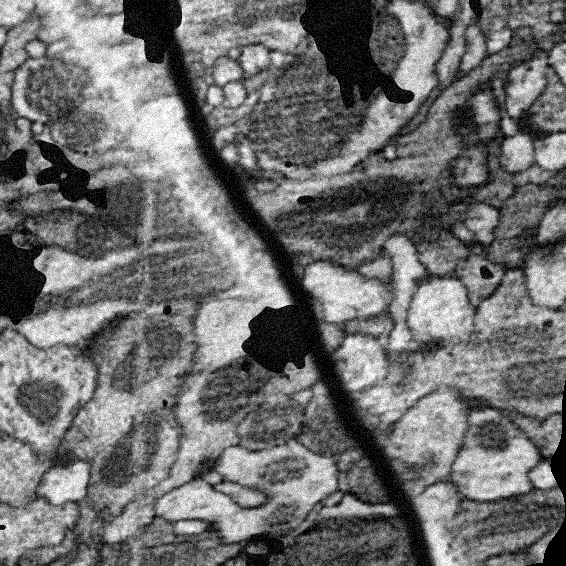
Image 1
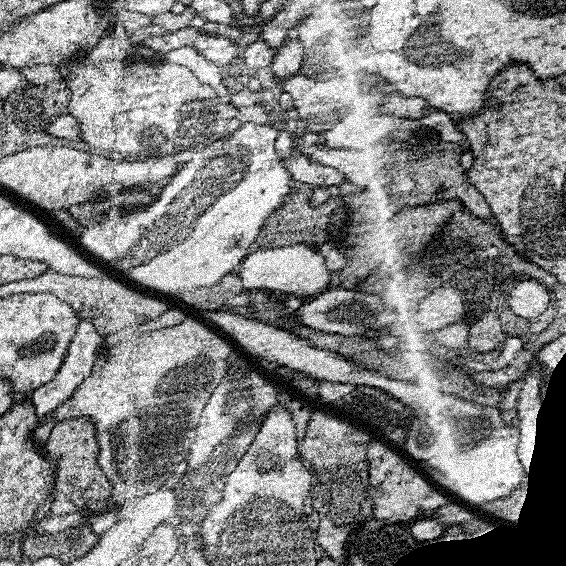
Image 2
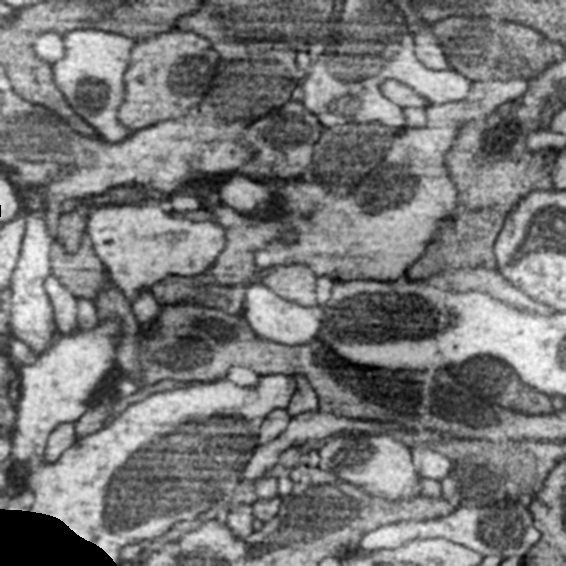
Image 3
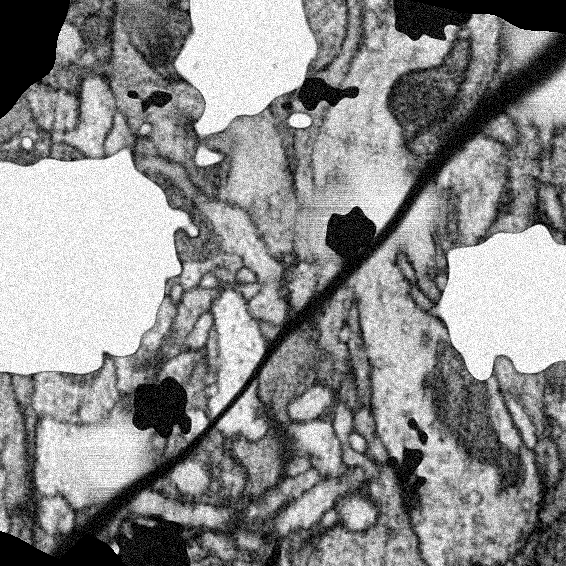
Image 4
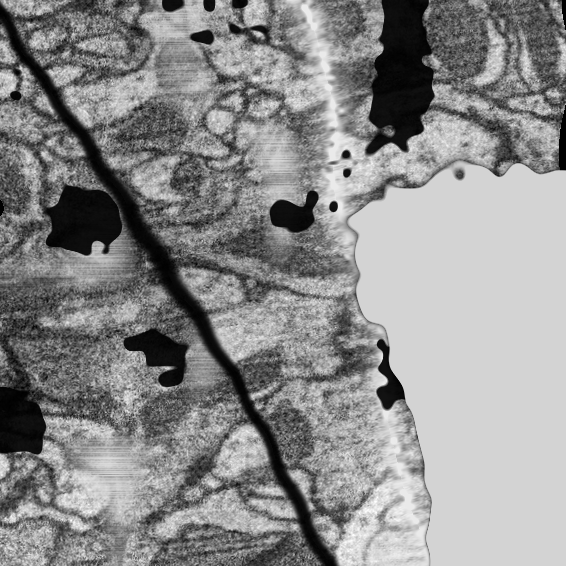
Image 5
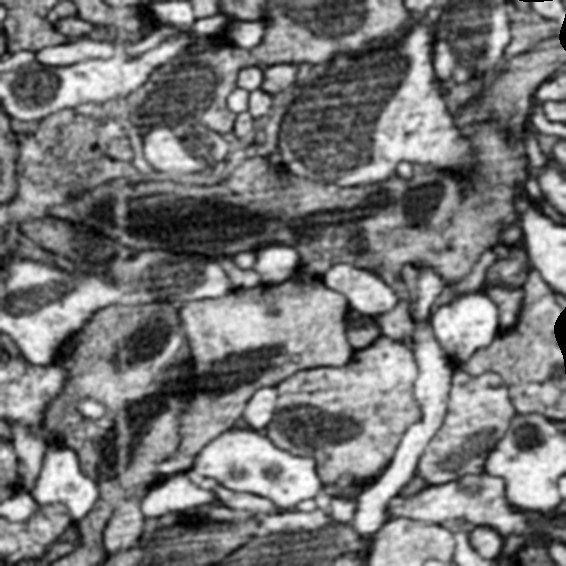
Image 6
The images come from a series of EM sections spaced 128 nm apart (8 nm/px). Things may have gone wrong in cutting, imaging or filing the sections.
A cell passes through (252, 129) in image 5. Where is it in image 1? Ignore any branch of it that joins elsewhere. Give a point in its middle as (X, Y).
(235, 94)

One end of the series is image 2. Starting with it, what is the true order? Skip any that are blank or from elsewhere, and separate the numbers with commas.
2, 4, 3, 1, 6, 5

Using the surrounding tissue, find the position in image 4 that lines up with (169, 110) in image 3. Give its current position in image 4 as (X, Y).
(111, 392)

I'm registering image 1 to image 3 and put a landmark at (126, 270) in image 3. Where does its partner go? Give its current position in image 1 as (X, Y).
(420, 264)

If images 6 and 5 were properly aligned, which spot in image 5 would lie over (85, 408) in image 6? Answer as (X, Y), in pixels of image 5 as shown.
(102, 409)

